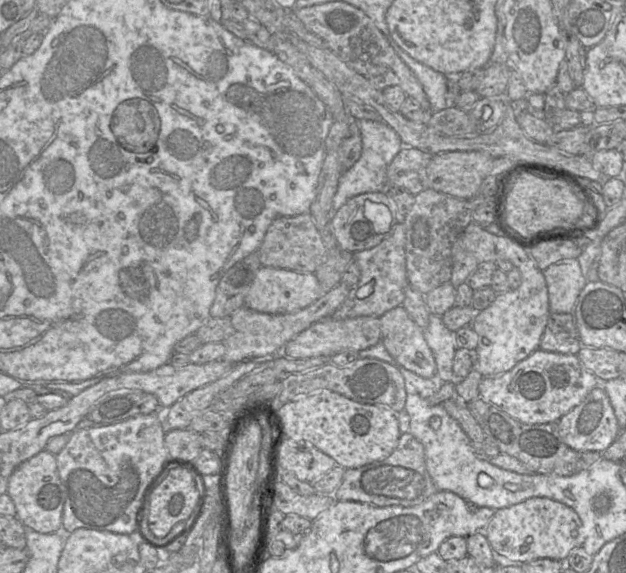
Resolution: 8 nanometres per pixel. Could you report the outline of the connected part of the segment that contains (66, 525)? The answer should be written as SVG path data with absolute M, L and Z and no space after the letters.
M161 413L136 415L104 426L74 430L65 447L56 454L59 477L66 489L59 532L71 533L79 528L132 534L135 530L135 513L142 493L169 456L166 449L165 421Z

